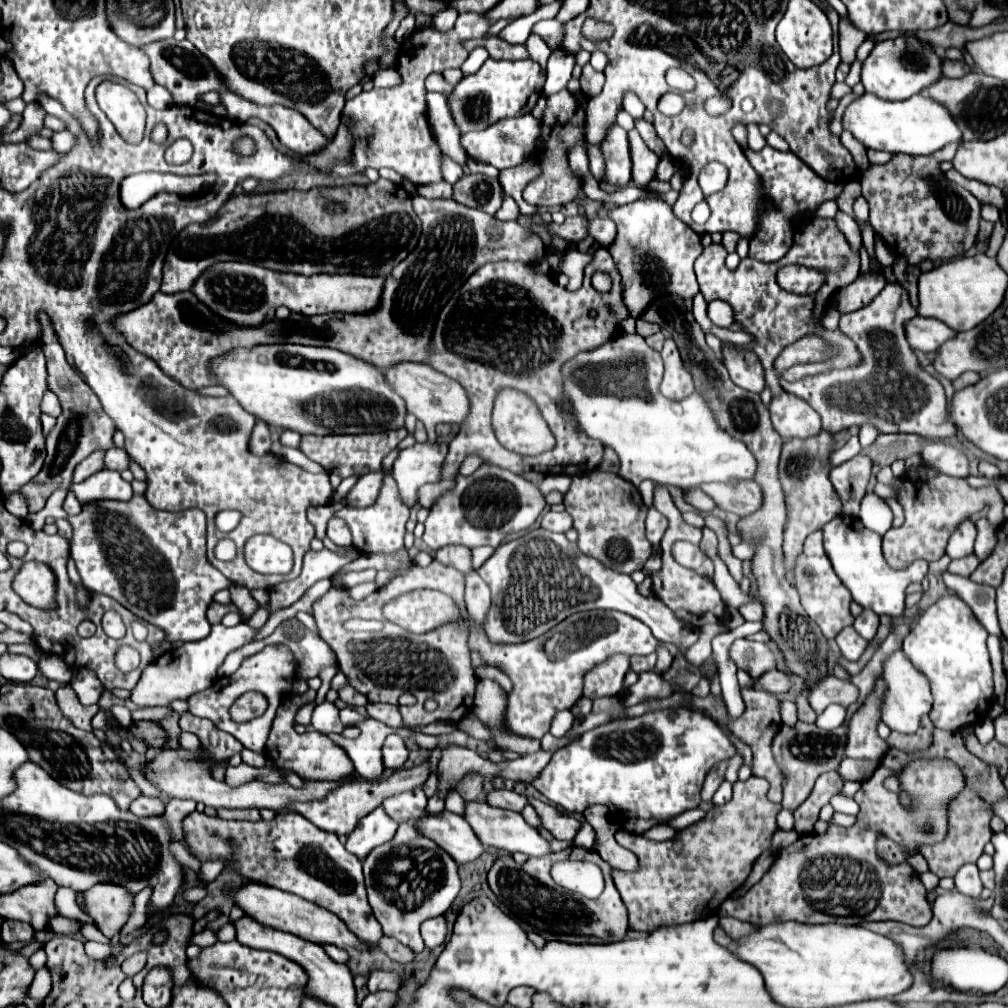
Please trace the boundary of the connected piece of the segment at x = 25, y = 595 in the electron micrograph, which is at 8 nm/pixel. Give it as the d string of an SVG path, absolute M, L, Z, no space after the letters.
M26 562L12 582L14 592L30 606L52 610L56 608L56 578L54 572L40 562Z

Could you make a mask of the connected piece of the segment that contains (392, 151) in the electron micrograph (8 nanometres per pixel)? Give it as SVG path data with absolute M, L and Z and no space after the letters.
M464 12L458 16L456 24L452 30L442 32L436 28L422 28L412 32L412 36L402 44L402 56L398 54L398 74L402 76L402 84L388 88L388 90L370 90L370 92L362 92L360 96L352 98L346 102L342 114L350 120L346 126L352 132L352 148L348 154L348 160L340 160L330 168L322 168L324 176L332 176L332 178L346 178L346 176L354 176L354 174L364 174L368 168L380 170L380 168L392 168L396 170L402 178L410 180L414 186L426 186L426 184L436 184L442 182L442 148L438 144L438 140L434 138L428 118L426 118L426 88L424 88L424 80L428 74L432 72L444 72L446 68L460 68L469 56L468 50L464 48L466 40L486 40L490 38L490 26L492 20L484 18L486 14L470 14Z

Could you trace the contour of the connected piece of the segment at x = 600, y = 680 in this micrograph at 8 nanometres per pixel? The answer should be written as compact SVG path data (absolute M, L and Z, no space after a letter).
M612 656L608 662L598 664L588 672L584 678L584 696L604 698L604 696L616 696L624 688L624 676L630 670L630 658L628 656Z

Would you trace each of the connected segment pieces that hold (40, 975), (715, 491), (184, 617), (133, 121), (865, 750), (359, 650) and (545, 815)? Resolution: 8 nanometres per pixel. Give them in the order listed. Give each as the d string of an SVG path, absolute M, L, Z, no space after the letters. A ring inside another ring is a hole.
M40 968L36 972L36 978L34 978L30 992L32 992L32 998L36 998L36 1000L42 1000L52 992L52 974L48 968Z
M756 482L748 484L702 484L702 490L716 500L718 508L726 512L734 512L738 516L750 516L762 506L762 490Z
M134 496L134 498L128 500L128 502L120 502L120 500L94 500L92 504L84 504L80 514L68 516L68 522L70 522L72 528L74 528L74 536L72 536L72 540L70 540L70 544L72 544L72 558L74 558L74 562L76 562L78 574L80 574L80 578L82 578L82 584L84 584L84 588L88 588L88 592L106 594L106 596L118 600L118 602L120 602L124 608L128 608L134 616L138 616L138 618L142 618L142 620L146 620L146 622L156 624L158 628L162 628L168 642L192 642L192 640L202 640L204 636L208 636L210 624L208 624L208 620L206 620L206 608L210 606L214 592L228 588L228 586L230 586L230 580L228 580L226 576L222 576L222 574L206 560L206 516L204 516L204 512L200 512L198 508L190 508L190 510L182 510L182 512L162 512L162 510L152 508L144 496Z
M101 83L95 90L96 102L108 120L116 126L118 134L138 144L144 134L146 110L136 98L136 94L120 84Z
M882 676L876 678L876 686L872 694L864 700L860 710L854 712L848 726L848 748L846 756L856 760L870 760L872 764L880 764L884 754L888 752L888 744L876 734L878 722L882 718L886 682Z
M432 562L426 568L412 566L404 576L394 578L388 586L372 592L360 602L354 602L348 598L346 590L330 588L316 604L314 604L314 620L320 630L320 636L324 642L336 652L340 670L348 676L350 684L364 694L370 702L386 702L386 704L398 704L398 698L410 690L410 694L416 698L416 704L402 706L402 718L404 726L416 728L426 726L430 722L458 722L466 714L472 712L472 692L476 688L476 674L470 664L470 650L466 644L468 638L468 624L456 622L446 624L444 628L436 628L426 634L410 634L400 626L394 626L390 622L384 622L382 632L348 632L344 628L344 622L350 618L364 618L364 620L386 620L382 614L382 608L388 600L394 600L408 590L418 588L430 588L440 590L448 596L452 596L460 606L464 606L464 574L456 572L454 568L448 568L440 562ZM432 698L438 702L438 708L434 712L424 710L424 702Z
M530 798L530 804L538 810L540 818L542 818L542 826L556 838L556 840L566 840L572 842L576 838L576 834L582 828L582 822L568 816L564 810L556 810L550 804L544 804L536 798Z

